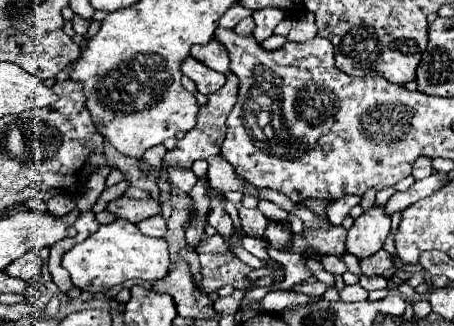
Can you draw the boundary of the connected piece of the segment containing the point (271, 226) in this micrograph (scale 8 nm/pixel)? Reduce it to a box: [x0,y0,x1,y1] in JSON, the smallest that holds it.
[263,220,291,250]

